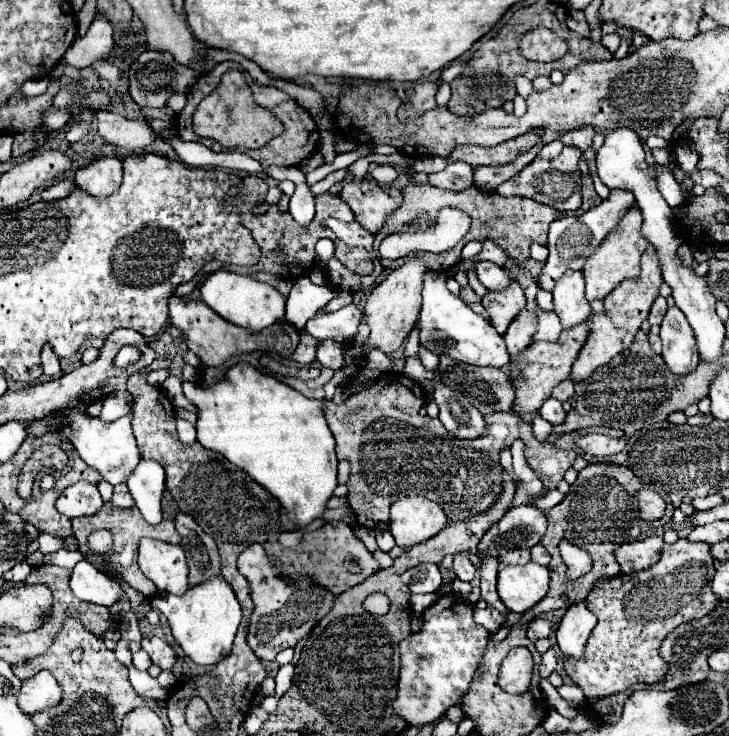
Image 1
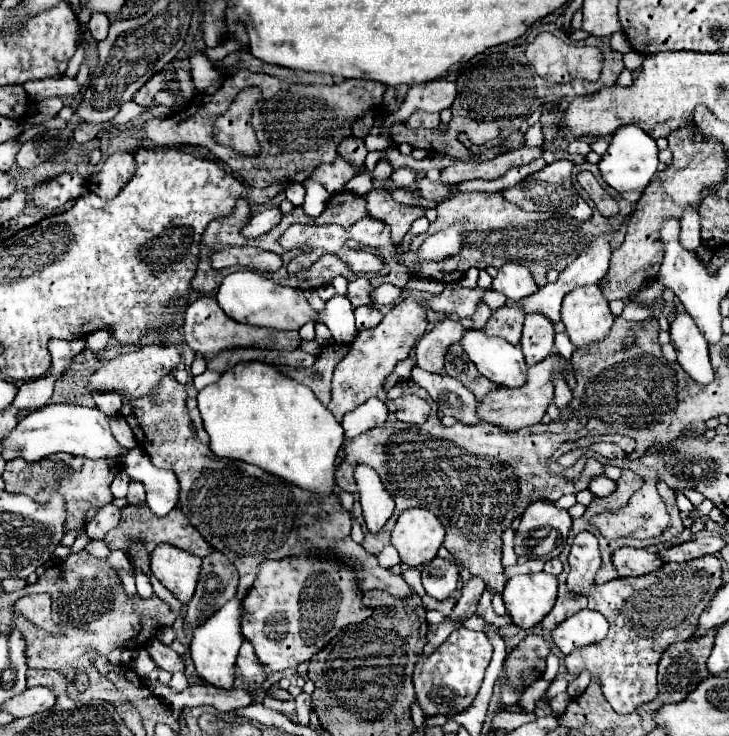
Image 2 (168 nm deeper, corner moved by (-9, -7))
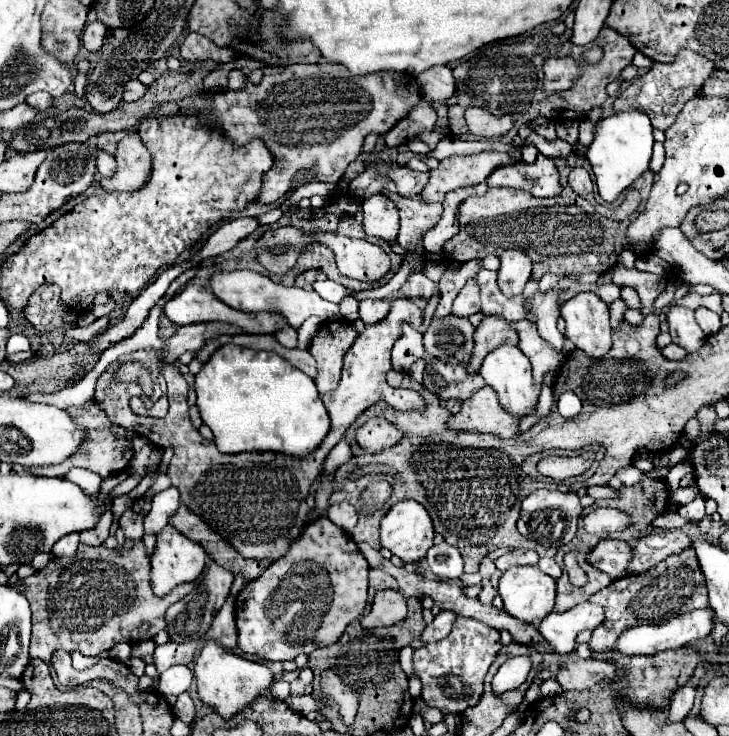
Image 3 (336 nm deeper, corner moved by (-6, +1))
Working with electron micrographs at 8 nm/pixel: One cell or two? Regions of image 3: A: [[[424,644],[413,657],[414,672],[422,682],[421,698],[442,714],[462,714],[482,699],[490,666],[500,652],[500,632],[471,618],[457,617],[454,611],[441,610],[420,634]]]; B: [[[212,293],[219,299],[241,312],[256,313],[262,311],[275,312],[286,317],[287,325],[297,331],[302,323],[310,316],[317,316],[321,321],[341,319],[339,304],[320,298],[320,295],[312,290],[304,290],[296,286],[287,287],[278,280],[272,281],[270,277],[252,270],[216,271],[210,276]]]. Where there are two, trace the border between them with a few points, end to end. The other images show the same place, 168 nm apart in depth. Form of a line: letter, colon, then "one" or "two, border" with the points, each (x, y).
A: two, border (457, 617), (450, 630), (441, 639), (424, 644)
B: one

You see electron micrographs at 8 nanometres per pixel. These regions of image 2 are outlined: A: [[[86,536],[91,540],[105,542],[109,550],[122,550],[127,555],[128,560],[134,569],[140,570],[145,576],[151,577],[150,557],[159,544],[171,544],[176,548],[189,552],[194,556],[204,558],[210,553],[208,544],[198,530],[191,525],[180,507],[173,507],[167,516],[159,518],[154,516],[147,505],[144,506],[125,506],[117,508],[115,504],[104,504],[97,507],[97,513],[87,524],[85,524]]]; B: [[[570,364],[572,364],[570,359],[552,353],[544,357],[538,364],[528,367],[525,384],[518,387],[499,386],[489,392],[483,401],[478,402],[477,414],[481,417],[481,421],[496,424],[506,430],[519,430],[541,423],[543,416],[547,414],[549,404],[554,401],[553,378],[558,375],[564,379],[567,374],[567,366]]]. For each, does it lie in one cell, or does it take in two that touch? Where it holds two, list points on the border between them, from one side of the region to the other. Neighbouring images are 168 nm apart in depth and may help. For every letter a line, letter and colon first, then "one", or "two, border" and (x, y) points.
A: two, border (120, 510), (118, 522), (103, 539)
B: one

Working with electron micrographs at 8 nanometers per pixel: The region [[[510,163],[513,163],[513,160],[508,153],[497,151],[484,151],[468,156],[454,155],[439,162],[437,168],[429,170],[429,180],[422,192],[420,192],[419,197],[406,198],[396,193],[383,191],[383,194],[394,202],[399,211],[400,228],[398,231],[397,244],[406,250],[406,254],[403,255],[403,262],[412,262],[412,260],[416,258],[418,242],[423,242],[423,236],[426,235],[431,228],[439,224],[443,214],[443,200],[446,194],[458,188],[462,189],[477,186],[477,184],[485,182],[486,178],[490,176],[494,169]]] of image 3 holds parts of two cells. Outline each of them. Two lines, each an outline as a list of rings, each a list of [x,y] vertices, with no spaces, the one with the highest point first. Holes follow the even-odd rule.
[[[487,151],[480,152],[479,154],[471,155],[454,155],[445,158],[439,162],[439,166],[429,170],[429,180],[422,192],[419,194],[419,200],[427,203],[443,203],[445,195],[449,192],[457,190],[458,188],[466,188],[477,186],[485,182],[486,178],[490,176],[494,169],[502,165],[513,163],[508,153]]]
[[[383,191],[398,208],[400,228],[397,244],[405,248],[403,262],[412,262],[416,258],[418,242],[423,242],[423,236],[439,224],[443,214],[443,203],[427,203],[419,197],[406,198],[396,193]]]

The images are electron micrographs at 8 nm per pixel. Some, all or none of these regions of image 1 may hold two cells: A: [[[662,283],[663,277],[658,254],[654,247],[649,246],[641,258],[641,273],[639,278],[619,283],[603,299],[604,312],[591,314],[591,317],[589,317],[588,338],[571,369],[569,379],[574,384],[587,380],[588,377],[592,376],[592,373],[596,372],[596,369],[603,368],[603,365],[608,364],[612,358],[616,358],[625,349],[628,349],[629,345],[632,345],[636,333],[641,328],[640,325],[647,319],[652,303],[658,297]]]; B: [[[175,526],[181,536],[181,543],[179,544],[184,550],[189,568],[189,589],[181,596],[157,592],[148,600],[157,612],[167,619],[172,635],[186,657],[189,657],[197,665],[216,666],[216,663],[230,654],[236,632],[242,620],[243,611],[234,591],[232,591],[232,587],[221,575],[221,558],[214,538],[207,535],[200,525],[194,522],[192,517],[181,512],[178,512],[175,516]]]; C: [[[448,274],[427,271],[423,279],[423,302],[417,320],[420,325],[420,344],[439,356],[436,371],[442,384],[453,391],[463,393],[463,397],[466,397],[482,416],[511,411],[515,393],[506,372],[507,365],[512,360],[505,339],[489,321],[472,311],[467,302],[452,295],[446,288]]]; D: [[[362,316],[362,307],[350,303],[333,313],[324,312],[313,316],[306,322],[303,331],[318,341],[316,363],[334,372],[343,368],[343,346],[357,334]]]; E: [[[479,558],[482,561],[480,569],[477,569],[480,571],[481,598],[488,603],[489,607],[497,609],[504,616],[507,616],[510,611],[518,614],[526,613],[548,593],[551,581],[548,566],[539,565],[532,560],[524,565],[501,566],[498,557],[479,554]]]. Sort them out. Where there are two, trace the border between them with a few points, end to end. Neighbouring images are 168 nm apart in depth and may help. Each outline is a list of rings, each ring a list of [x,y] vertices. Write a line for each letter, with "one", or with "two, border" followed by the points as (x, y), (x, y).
A: one
B: two, border (220, 574), (217, 573), (205, 581), (189, 586)
C: two, border (438, 355), (448, 354), (460, 361), (471, 364), (495, 366), (505, 369)
D: two, border (318, 341), (329, 337), (336, 340), (342, 346)
E: two, border (501, 566), (496, 573), (496, 589), (499, 599), (509, 611)

